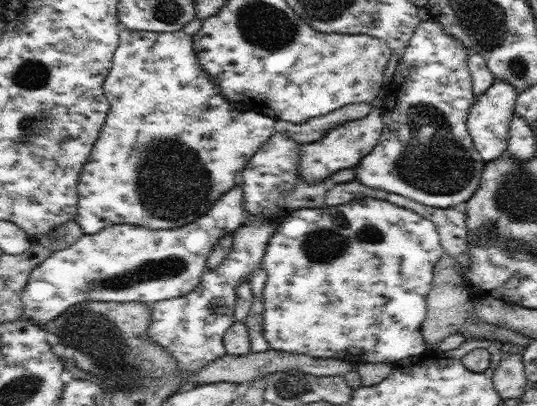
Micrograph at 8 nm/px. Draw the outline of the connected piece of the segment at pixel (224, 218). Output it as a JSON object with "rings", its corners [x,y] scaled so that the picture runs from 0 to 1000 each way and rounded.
{"rings":[[[443,448],[397,502],[371,542],[348,557],[318,567],[281,567],[248,552],[207,554],[177,579],[155,579],[143,596],[121,613],[101,618],[65,663],[60,663],[50,704],[39,727],[45,781],[69,798],[95,796],[127,756],[143,746],[181,744],[264,744],[287,749],[304,739],[330,736],[356,724],[385,665],[384,643],[399,616],[406,589],[419,574],[438,571],[460,539],[453,495],[453,466]]]}

